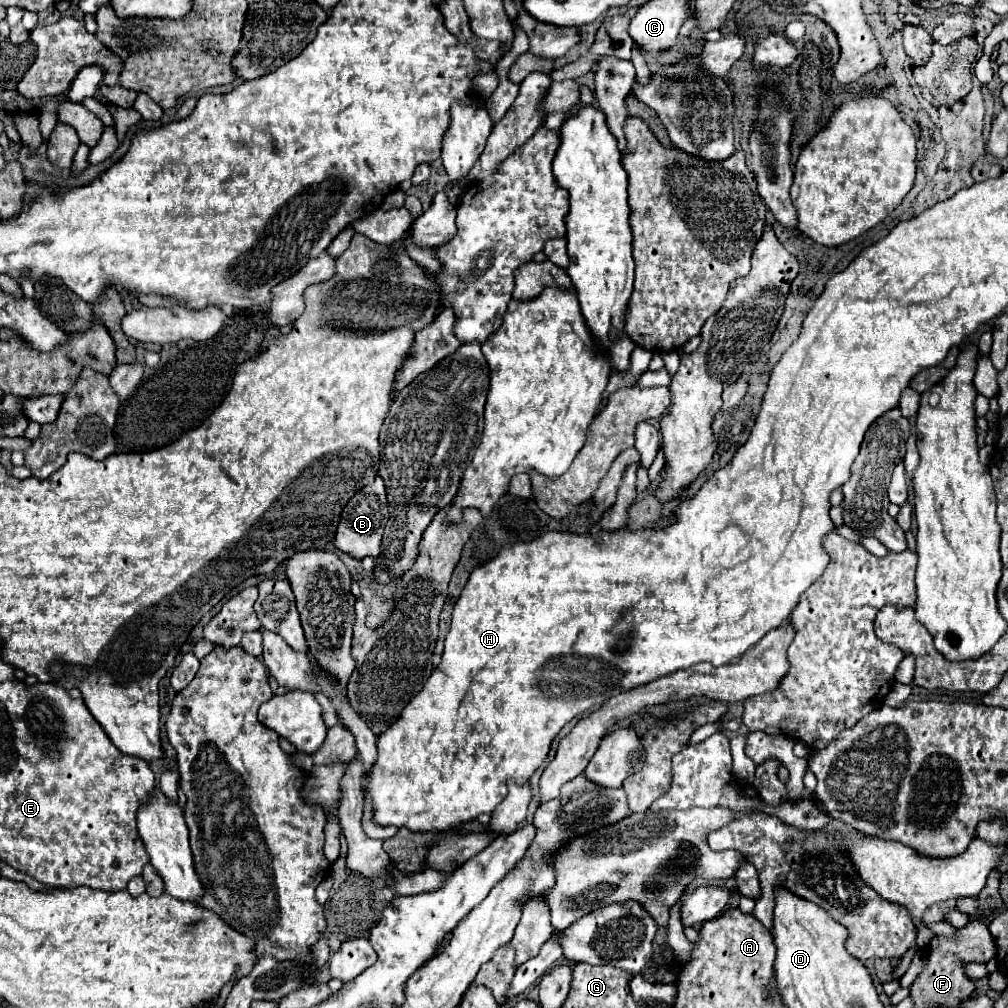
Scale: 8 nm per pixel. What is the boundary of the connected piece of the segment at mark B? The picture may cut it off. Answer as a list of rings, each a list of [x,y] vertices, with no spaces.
[[[376,477],[372,485],[360,489],[344,507],[342,519],[334,537],[334,547],[348,553],[350,557],[362,561],[364,557],[378,557],[380,555],[380,541],[384,535],[384,527],[388,523],[388,503],[386,503],[386,489],[382,477]]]

